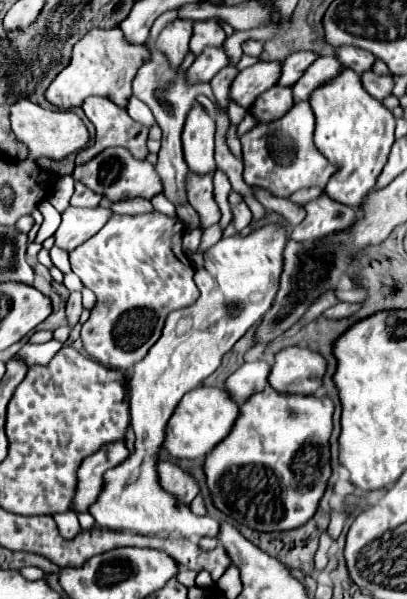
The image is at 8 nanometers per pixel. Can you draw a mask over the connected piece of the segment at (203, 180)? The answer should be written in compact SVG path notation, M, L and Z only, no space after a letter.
M189 171L187 175L187 199L201 215L201 229L221 219L221 211L213 195L213 175L215 171L209 171L203 175Z

